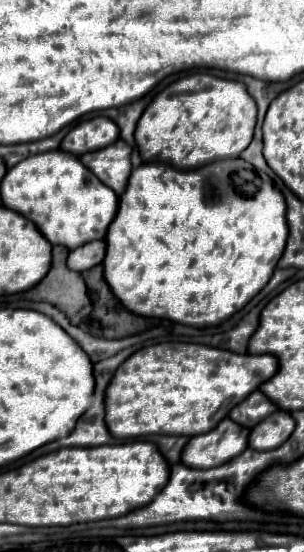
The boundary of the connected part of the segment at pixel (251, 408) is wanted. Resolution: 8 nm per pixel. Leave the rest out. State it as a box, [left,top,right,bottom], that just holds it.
[230,391,278,429]

